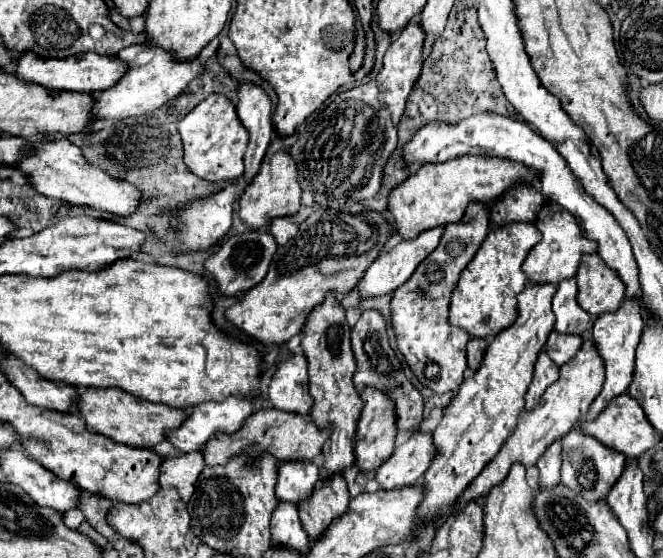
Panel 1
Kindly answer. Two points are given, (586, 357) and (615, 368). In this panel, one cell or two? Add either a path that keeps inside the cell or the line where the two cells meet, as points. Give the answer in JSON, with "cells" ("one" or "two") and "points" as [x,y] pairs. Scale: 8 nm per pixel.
{"cells":"two","points":[[586,416],[590,405],[600,394],[605,381],[603,359],[599,356],[598,350],[595,350],[593,339]]}

